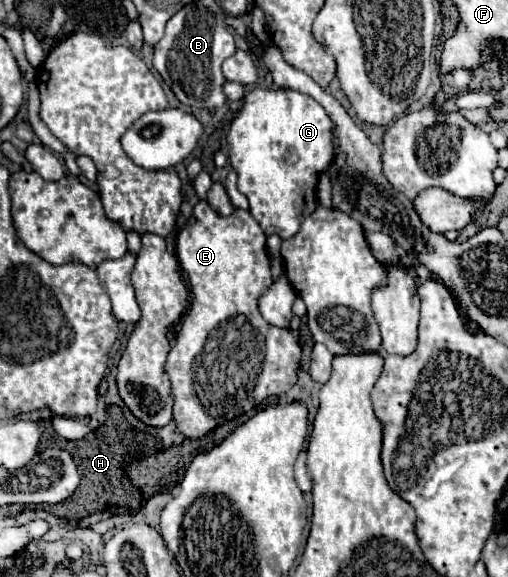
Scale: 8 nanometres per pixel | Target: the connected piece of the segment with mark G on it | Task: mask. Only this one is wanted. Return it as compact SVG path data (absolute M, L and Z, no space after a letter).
M253 89L245 95L245 103L237 117L231 121L227 133L229 163L237 171L239 191L249 199L249 211L253 219L261 225L265 235L279 235L281 239L299 233L303 217L307 217L317 201L315 187L317 177L331 163L335 153L335 125L327 117L325 109L311 97L293 89Z

